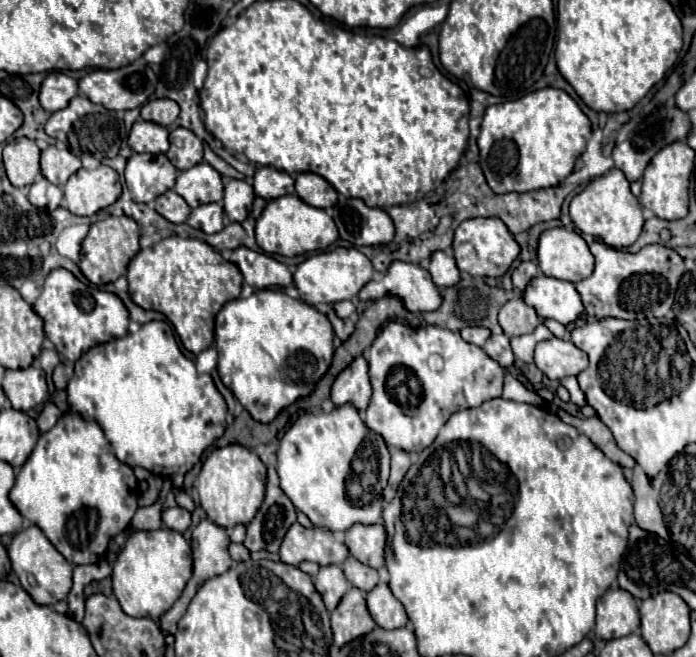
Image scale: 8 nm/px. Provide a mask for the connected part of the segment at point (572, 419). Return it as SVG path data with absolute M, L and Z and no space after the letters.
M559 408L557 414L563 422L567 422L567 424L575 426L579 432L583 432L609 460L617 462L623 468L633 468L635 466L635 460L629 454L625 454L623 450L617 448L611 430L597 416L595 418L577 418L577 416L567 414L563 408Z

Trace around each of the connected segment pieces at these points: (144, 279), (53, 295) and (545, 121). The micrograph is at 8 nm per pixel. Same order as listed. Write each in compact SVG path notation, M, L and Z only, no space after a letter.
M173 234L173 236L159 240L151 248L139 250L139 254L129 264L127 280L129 280L129 294L131 294L133 302L139 304L141 308L151 308L151 310L165 314L176 334L179 334L183 346L189 352L199 354L201 350L205 350L213 344L213 324L215 324L215 316L221 310L221 306L229 300L239 298L243 274L239 272L239 268L233 262L223 260L223 256L215 248L211 248L207 242L181 238L181 236Z
M55 268L45 278L41 296L33 304L33 310L45 320L45 334L55 344L55 350L71 362L79 360L97 344L125 336L129 328L129 312L119 296L79 282L65 268Z
M541 88L517 100L493 104L483 114L479 142L479 164L487 184L497 194L533 192L565 180L577 156L585 152L591 122L579 104L559 88Z

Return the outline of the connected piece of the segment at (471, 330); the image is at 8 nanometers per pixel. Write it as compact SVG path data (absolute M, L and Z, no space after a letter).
M469 326L469 328L463 328L461 330L461 336L463 340L467 340L469 344L475 344L475 346L483 346L485 340L491 336L491 332L483 326Z

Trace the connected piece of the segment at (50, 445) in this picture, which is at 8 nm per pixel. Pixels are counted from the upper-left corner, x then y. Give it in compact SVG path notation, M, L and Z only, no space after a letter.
M67 412L57 420L51 430L39 436L31 456L17 474L9 498L31 524L39 526L45 532L51 544L71 564L97 564L105 556L109 538L127 530L139 506L139 484L133 468L115 458L113 448L105 438L101 426L95 420L85 420L77 412Z

